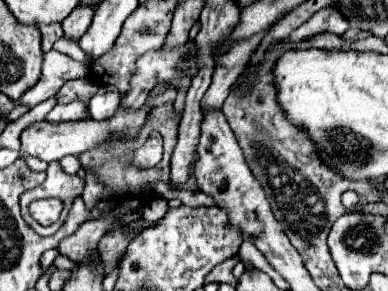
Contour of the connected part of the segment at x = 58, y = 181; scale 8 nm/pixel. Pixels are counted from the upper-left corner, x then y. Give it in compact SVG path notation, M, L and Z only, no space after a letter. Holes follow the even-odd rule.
M56 161L50 163L50 165L48 165L48 171L46 171L46 181L44 181L42 185L38 185L36 189L26 191L26 193L20 197L20 209L22 209L24 221L26 221L32 229L36 229L38 235L54 235L54 233L62 227L64 219L68 217L68 211L70 211L74 199L82 197L82 189L84 189L84 179L78 179L76 175L66 175ZM46 197L58 197L58 199L64 201L64 211L62 211L60 221L54 223L54 225L50 225L50 227L38 225L38 223L30 217L30 213L28 213L28 205L30 205L34 199L46 199Z

